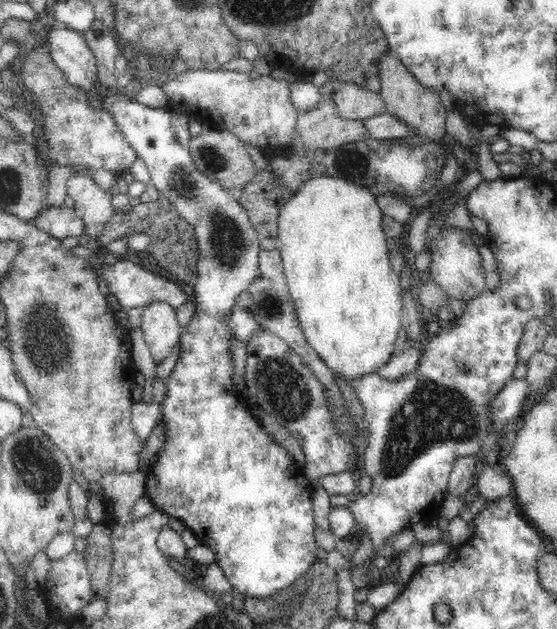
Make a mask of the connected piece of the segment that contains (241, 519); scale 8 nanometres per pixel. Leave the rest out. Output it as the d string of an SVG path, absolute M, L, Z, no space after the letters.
M55 24L46 35L53 62L64 72L72 85L85 88L91 96L95 94L100 99L98 104L102 104L102 108L113 115L137 157L145 162L152 184L159 194L174 204L181 218L193 225L198 240L198 263L192 289L196 309L191 320L181 329L179 360L171 375L165 380L167 392L160 403L160 421L165 425L165 439L161 450L145 470L146 496L151 499L153 507L157 510L182 520L185 526L193 531L200 544L210 546L215 553L216 563L223 569L232 588L243 596L261 598L264 602L269 602L273 594L293 586L299 578L303 578L309 572L309 568L317 559L319 546L316 543L313 519L313 488L309 487L304 467L295 461L285 448L275 443L260 426L257 418L254 418L252 412L247 409L249 402L242 395L242 387L233 379L231 344L236 338L225 318L229 316L231 308L236 306L237 296L247 291L249 284L257 276L259 254L262 250L259 247L259 233L239 200L242 189L229 190L219 180L213 180L197 170L188 148L176 141L176 133L172 129L171 109L143 106L135 99L130 100L126 95L116 91L117 87L108 88L108 85L100 84L99 90L93 92L93 84L97 84L98 81L96 58L83 33Z

